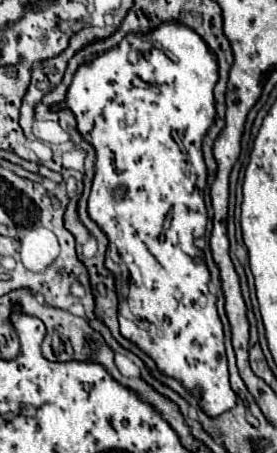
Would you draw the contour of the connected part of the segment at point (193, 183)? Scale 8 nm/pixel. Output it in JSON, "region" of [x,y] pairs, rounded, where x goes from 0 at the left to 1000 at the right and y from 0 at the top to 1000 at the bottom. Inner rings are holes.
{"region":[[[596,46],[596,51],[567,55],[567,60],[545,60],[531,73],[451,77],[430,91],[422,104],[408,104],[408,108],[379,113],[379,117],[357,117],[329,139],[285,143],[285,152],[278,152],[278,161],[264,170],[264,183],[242,196],[235,223],[184,232],[184,245],[256,241],[264,254],[271,254],[271,263],[278,263],[278,289],[285,289],[285,298],[314,316],[329,316],[336,329],[343,329],[343,391],[336,391],[329,430],[321,430],[321,444],[314,444],[314,466],[321,466],[321,479],[372,506],[372,514],[386,519],[394,536],[415,541],[437,576],[466,594],[466,656],[458,656],[458,664],[466,664],[466,682],[502,704],[502,709],[480,709],[480,717],[430,717],[437,740],[444,740],[444,726],[451,726],[451,748],[480,753],[516,779],[531,779],[560,797],[567,815],[588,828],[639,837],[697,876],[711,876],[726,903],[755,921],[791,921],[791,916],[805,916],[812,907],[834,907],[856,894],[856,872],[848,872],[848,863],[834,859],[834,845],[827,845],[819,784],[812,784],[812,757],[805,757],[812,753],[812,744],[805,744],[805,717],[798,717],[798,704],[783,695],[776,651],[755,647],[755,629],[747,629],[755,625],[755,598],[747,598],[747,585],[740,585],[740,563],[733,563],[733,554],[718,545],[704,545],[704,528],[740,519],[740,497],[747,497],[747,461],[740,461],[740,444],[733,444],[733,422],[747,413],[747,369],[740,369],[740,355],[733,355],[726,320],[733,320],[733,302],[747,298],[755,280],[769,276],[769,267],[783,258],[776,219],[769,219],[769,192],[776,192],[783,174],[791,174],[783,121],[733,91],[733,82],[711,68],[682,64],[675,55],[661,55],[646,46]],[[487,82],[495,86],[538,86],[538,95],[552,95],[545,108],[538,108],[538,117],[509,117],[509,113],[480,108],[473,86],[487,86]],[[610,475],[617,475],[617,492],[610,492],[610,506],[596,510],[588,492],[596,492],[596,483],[610,483]]]}

